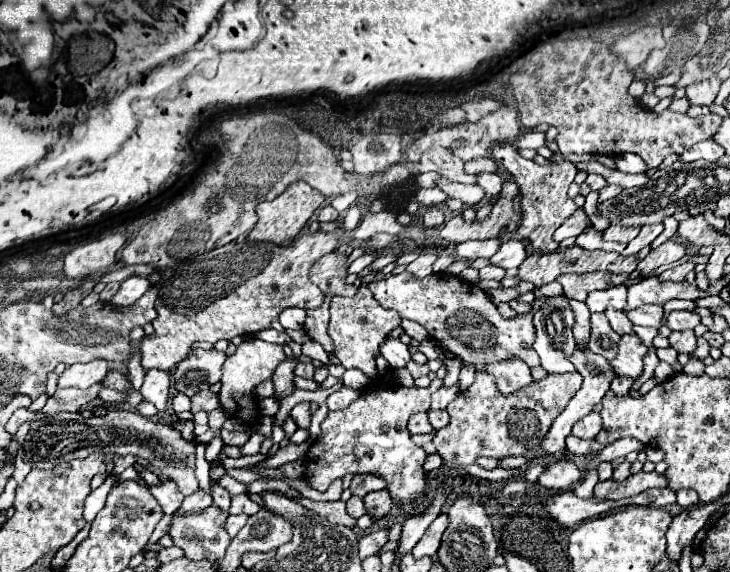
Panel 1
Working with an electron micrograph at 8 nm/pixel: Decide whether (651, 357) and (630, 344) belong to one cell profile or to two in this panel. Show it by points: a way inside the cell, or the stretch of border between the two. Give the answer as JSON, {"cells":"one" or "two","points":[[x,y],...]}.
{"cells":"two","points":[[636,380],[641,376],[641,373],[643,372],[644,356],[648,353],[648,349]]}

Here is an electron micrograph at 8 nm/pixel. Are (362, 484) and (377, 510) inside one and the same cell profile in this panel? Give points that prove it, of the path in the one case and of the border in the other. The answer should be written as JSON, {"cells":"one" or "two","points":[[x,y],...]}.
{"cells":"two","points":[[363,498],[365,497],[365,495],[367,495],[367,493],[371,493],[371,491],[380,491],[381,489],[387,488]]}

